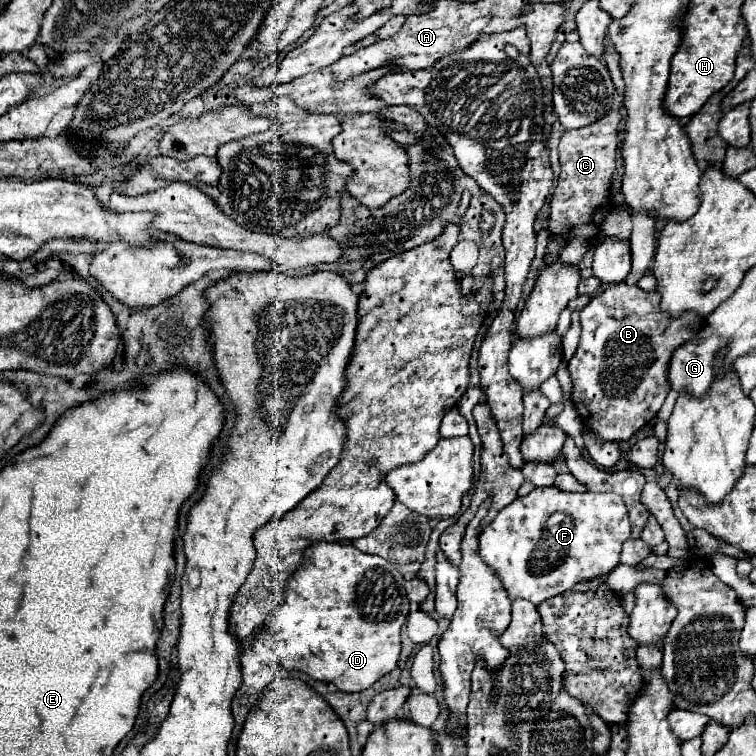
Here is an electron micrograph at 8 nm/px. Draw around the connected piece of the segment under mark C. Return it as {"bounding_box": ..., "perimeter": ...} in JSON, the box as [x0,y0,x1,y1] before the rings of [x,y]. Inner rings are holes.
{"bounding_box":[549,111,621,239],"perimeter":[[[609,111],[587,127],[563,133],[559,143],[561,175],[555,193],[551,197],[551,217],[549,217],[551,219],[549,229],[555,235],[563,233],[565,239],[581,235],[589,239],[599,231],[603,217],[611,211],[609,205],[605,205],[605,201],[611,185],[611,175],[617,165],[615,155],[619,149],[619,139],[617,139],[619,123],[621,115],[617,111]],[[563,225],[567,227],[563,229]]]}

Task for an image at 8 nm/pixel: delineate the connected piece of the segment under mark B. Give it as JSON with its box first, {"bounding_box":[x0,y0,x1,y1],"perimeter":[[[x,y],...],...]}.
{"bounding_box":[569,283,703,441],"perimeter":[[[617,283],[597,293],[579,313],[581,339],[575,355],[569,361],[569,373],[573,381],[571,401],[575,403],[585,429],[597,433],[601,441],[627,441],[633,433],[655,419],[671,389],[667,381],[667,367],[675,347],[695,337],[703,327],[703,317],[699,313],[687,311],[681,313],[681,317],[671,317],[661,311],[659,303],[661,295],[657,291],[643,291],[637,285],[629,287],[625,283]]]}

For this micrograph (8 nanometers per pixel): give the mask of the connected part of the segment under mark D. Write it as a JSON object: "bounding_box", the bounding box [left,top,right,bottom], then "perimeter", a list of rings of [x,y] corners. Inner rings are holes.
{"bounding_box":[273,543,409,693],"perimeter":[[[313,543],[311,547],[305,549],[303,553],[303,563],[295,569],[295,573],[289,577],[287,587],[283,591],[283,599],[285,603],[273,613],[273,639],[275,639],[275,653],[279,657],[279,661],[283,663],[283,667],[287,667],[289,671],[303,671],[307,673],[311,679],[315,681],[325,681],[325,683],[333,683],[337,689],[345,691],[345,693],[355,693],[355,691],[363,691],[367,687],[371,687],[377,679],[381,679],[383,675],[387,675],[389,671],[393,671],[397,667],[399,661],[399,651],[401,651],[401,627],[407,621],[409,615],[409,599],[405,595],[405,587],[403,587],[403,575],[397,571],[395,565],[391,565],[391,561],[379,557],[379,555],[369,555],[363,553],[359,549],[355,549],[351,543]]]}

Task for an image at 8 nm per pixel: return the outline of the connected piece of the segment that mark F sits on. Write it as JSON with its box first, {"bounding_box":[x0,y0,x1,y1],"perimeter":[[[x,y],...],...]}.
{"bounding_box":[479,487,631,605],"perimeter":[[[535,487],[529,495],[517,497],[501,509],[479,535],[479,553],[503,581],[509,599],[527,599],[535,605],[565,593],[579,581],[609,573],[619,565],[619,549],[631,535],[629,513],[615,493],[565,493],[557,487]]]}

